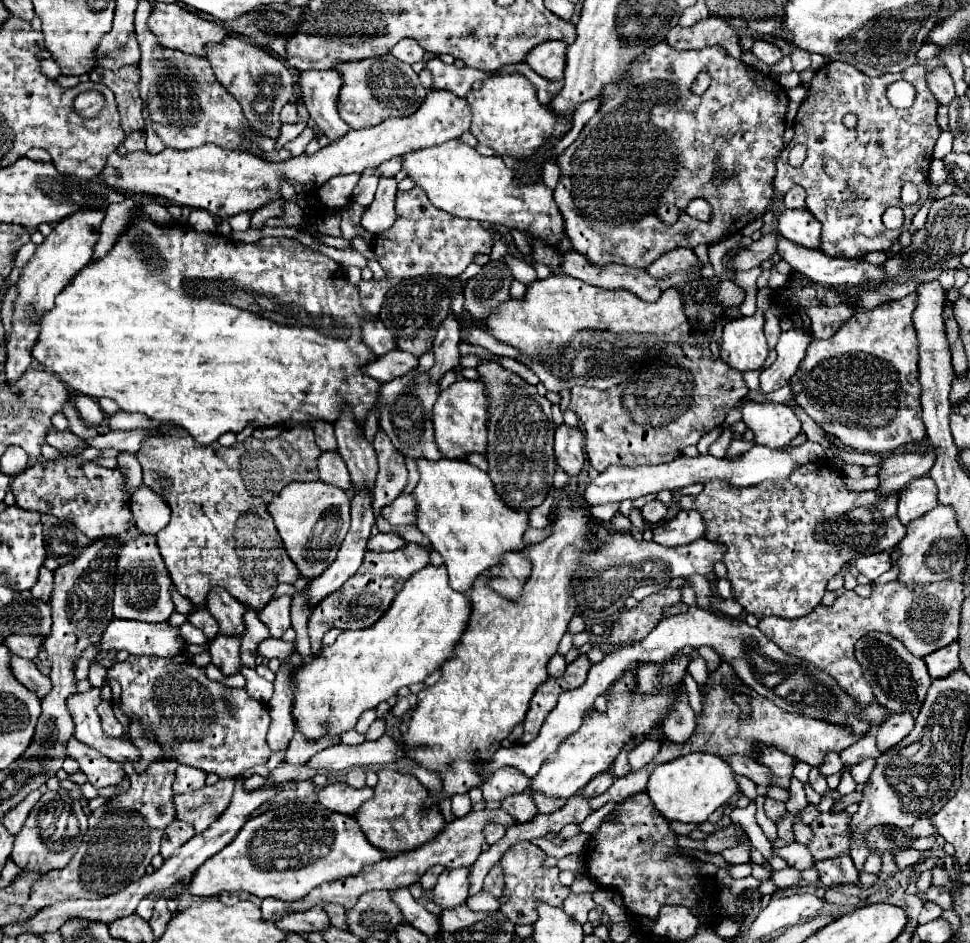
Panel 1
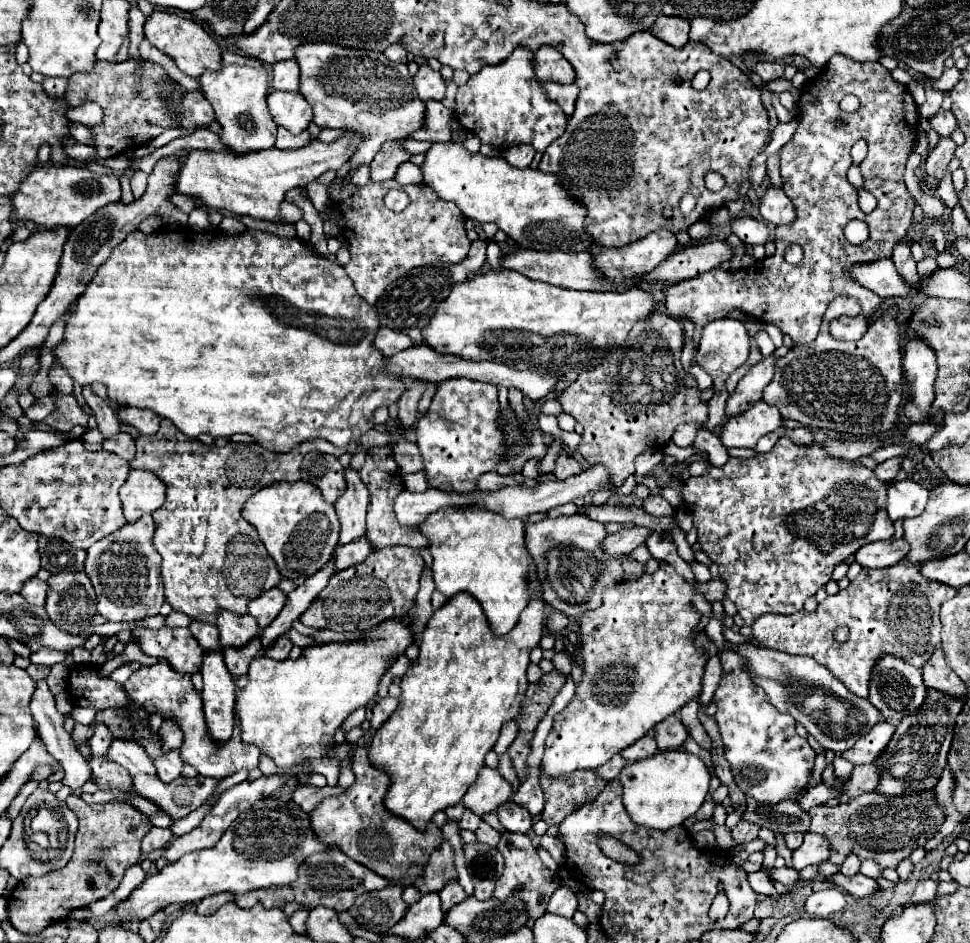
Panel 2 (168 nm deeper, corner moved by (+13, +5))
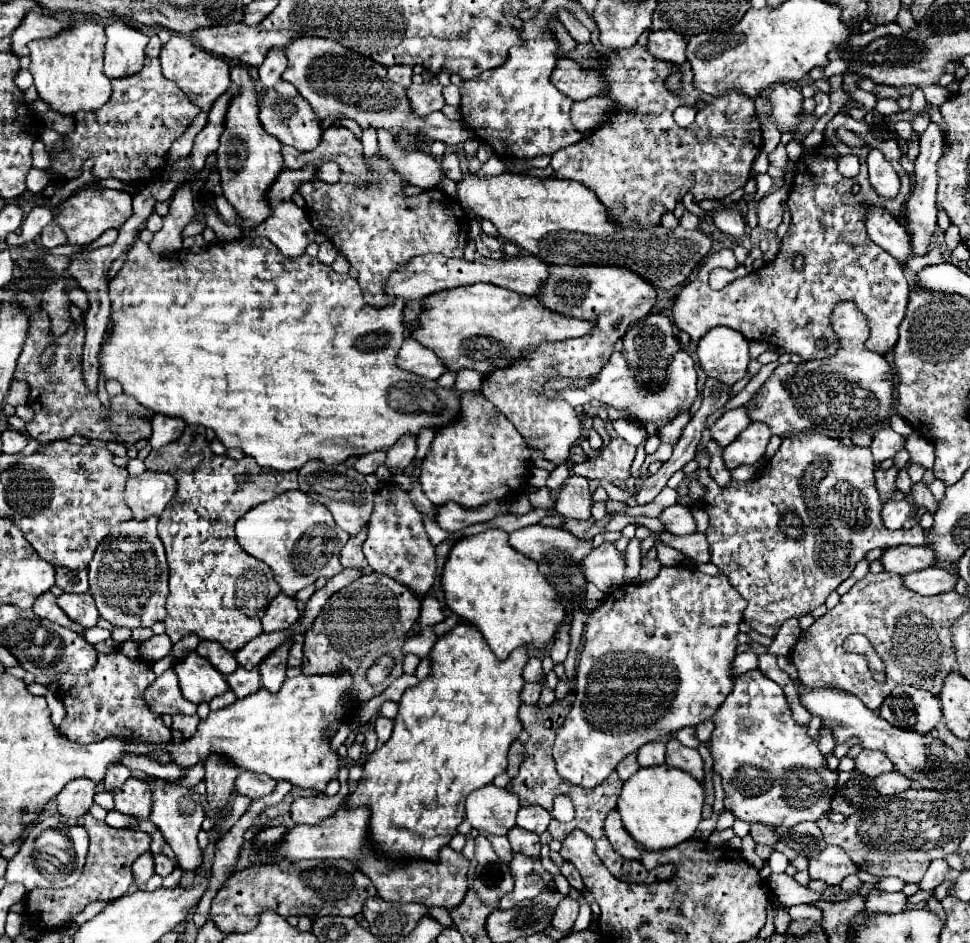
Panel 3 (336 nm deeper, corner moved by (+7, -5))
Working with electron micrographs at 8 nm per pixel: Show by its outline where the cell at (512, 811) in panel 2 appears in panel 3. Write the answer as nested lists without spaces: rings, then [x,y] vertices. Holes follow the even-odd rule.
[[[514,827],[508,831],[508,841],[512,845],[514,851],[522,851],[524,855],[530,855],[530,857],[540,857],[540,835],[534,833],[534,831],[528,831],[528,829],[522,829],[522,827]]]

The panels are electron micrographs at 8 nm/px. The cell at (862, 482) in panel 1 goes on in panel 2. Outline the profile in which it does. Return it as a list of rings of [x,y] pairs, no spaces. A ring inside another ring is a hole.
[[[894,457],[894,459],[888,459],[888,461],[880,463],[880,465],[874,469],[874,473],[876,473],[882,481],[896,479],[896,475],[898,475],[898,473],[900,473],[900,469],[902,469],[902,459],[904,459],[904,457]]]

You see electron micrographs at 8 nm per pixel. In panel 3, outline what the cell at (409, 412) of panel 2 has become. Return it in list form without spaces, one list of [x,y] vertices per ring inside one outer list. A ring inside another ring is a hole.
[[[402,435],[390,449],[388,449],[388,457],[386,457],[386,465],[388,467],[408,467],[412,463],[412,459],[416,457],[416,435]]]

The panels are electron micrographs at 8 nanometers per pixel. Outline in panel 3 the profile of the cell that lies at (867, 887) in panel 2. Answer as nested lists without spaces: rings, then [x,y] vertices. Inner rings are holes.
[[[872,889],[866,897],[864,911],[866,913],[900,913],[906,909],[906,895],[904,893],[882,893]]]

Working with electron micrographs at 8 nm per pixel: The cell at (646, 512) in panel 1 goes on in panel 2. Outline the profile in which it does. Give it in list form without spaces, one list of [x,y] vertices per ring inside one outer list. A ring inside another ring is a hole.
[[[650,495],[644,499],[644,511],[648,511],[650,515],[674,515],[674,507],[660,495]]]

